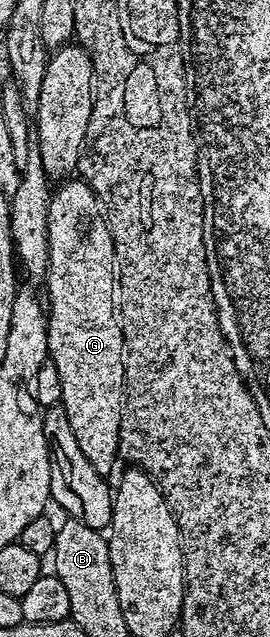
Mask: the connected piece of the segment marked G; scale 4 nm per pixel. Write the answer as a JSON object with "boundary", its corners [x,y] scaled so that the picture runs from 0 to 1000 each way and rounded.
{"boundary":[[[252,279],[196,300],[185,330],[178,331],[178,378],[185,380],[185,405],[178,407],[178,430],[170,435],[170,458],[178,452],[178,471],[170,465],[178,556],[185,570],[215,575],[215,593],[230,600],[230,625],[222,626],[222,634],[244,644],[244,656],[259,656],[259,670],[274,675],[274,688],[289,688],[289,700],[304,706],[304,713],[319,713],[319,721],[348,732],[348,738],[363,738],[370,747],[400,750],[411,749],[415,733],[430,728],[430,716],[437,722],[437,717],[448,714],[444,670],[452,669],[459,617],[467,614],[459,608],[459,516],[437,495],[437,471],[422,463],[437,452],[437,427],[422,419],[430,388],[415,378],[415,363],[400,358],[400,349],[389,334],[378,331],[370,314],[348,305],[348,298],[326,289],[322,283],[307,279]]]}

